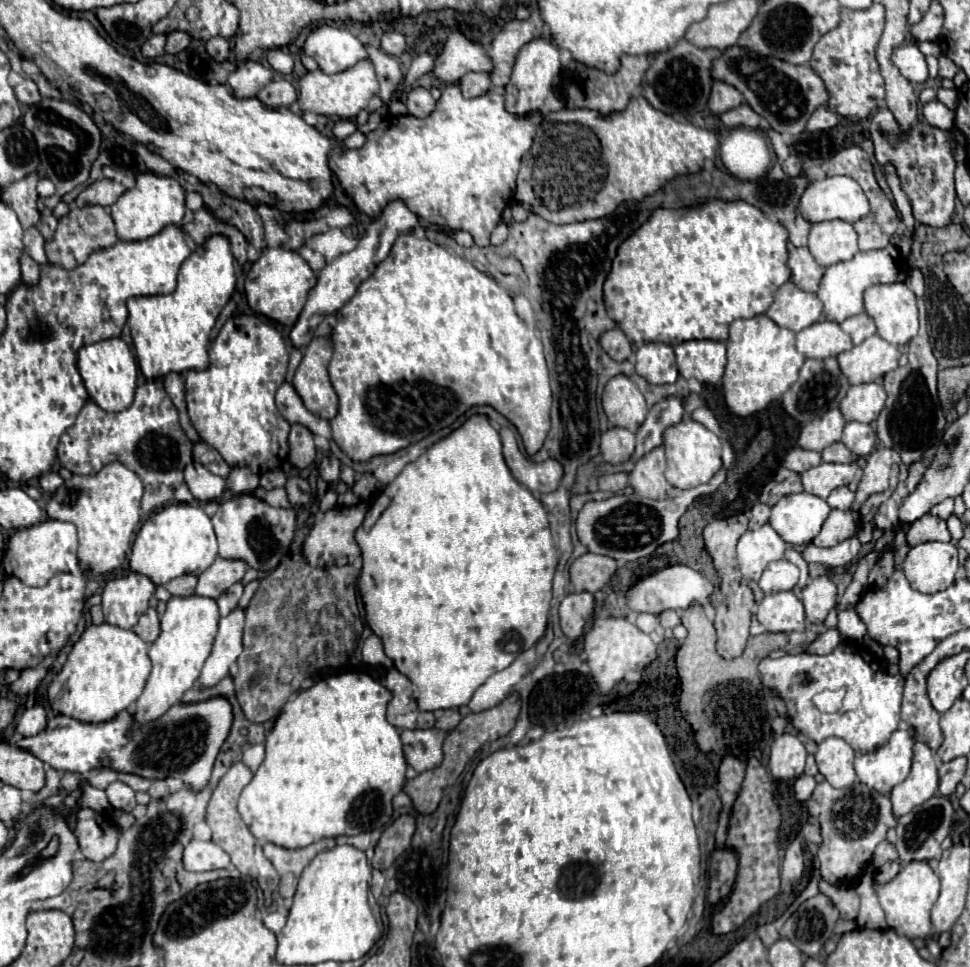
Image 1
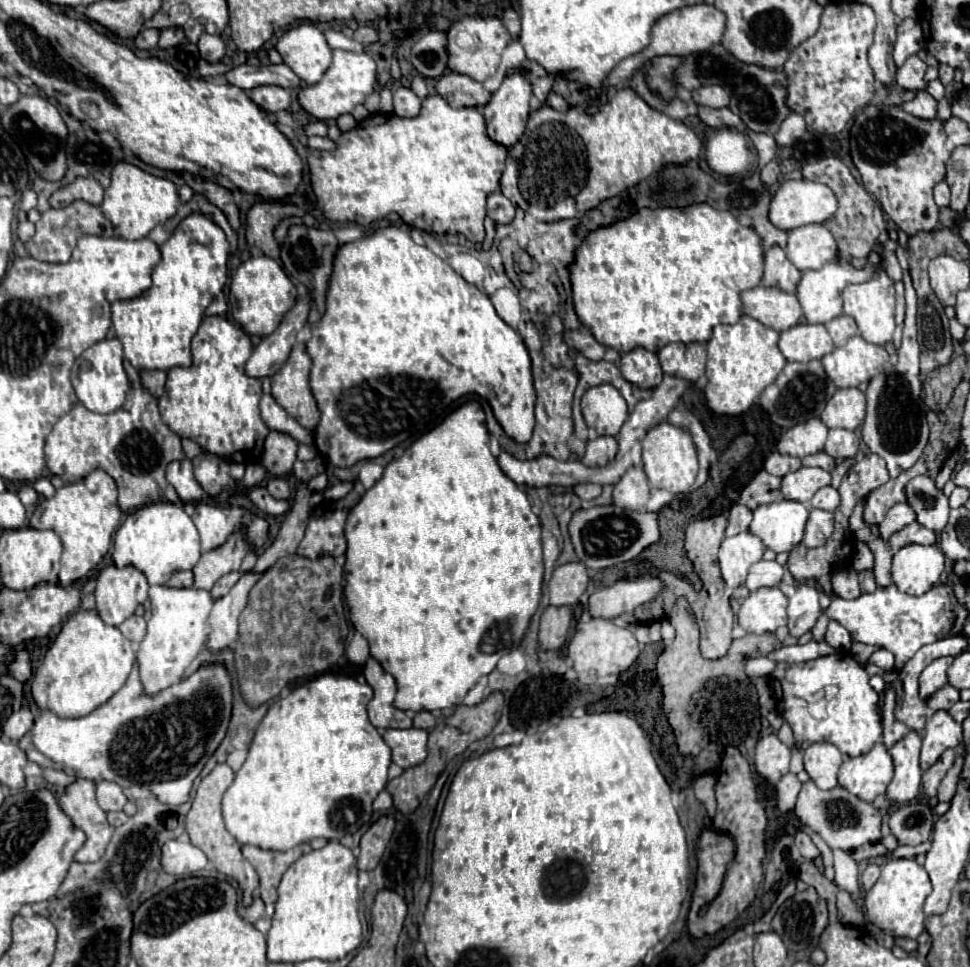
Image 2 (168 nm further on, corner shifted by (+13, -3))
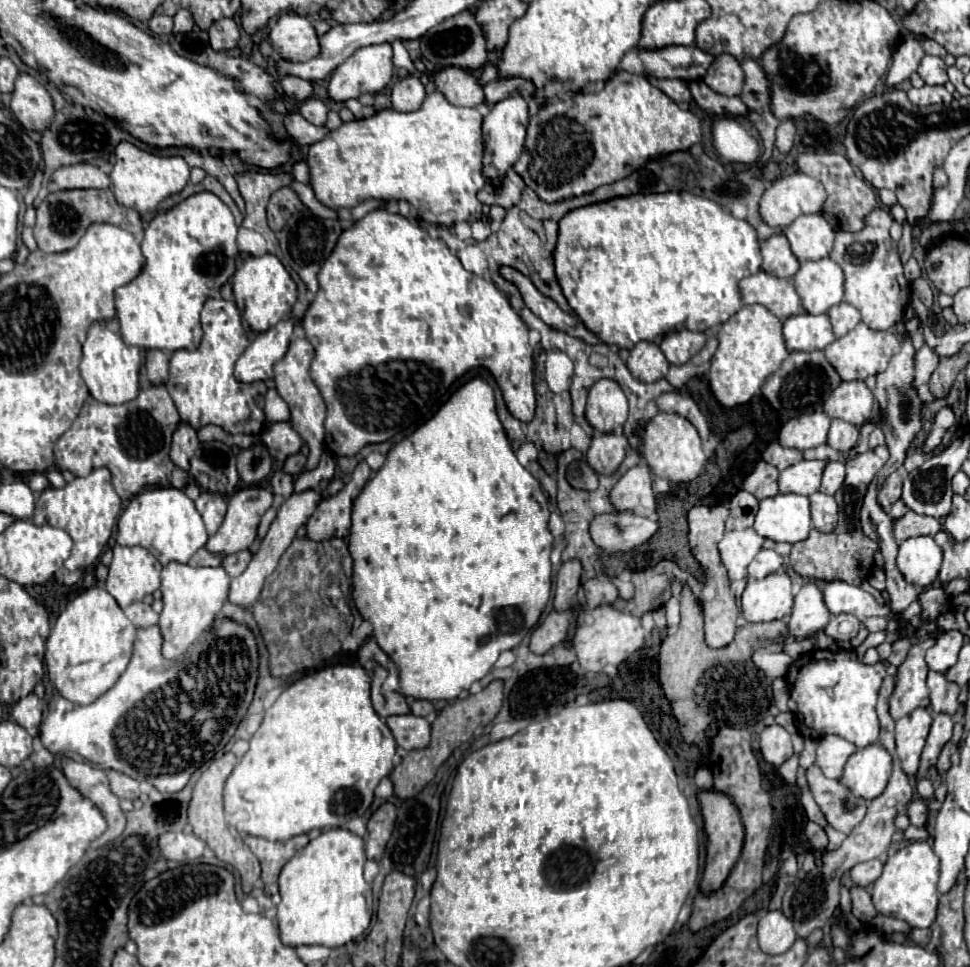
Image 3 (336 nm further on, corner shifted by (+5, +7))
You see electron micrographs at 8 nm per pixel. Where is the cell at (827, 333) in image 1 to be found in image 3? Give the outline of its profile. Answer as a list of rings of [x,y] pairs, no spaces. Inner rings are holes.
[[[799,309],[799,315],[791,315],[785,323],[783,323],[783,339],[785,339],[785,345],[789,351],[815,351],[815,349],[825,349],[831,341],[835,341],[835,335],[833,335],[833,329],[831,329],[831,323],[829,323],[829,317],[827,315],[809,315],[809,313],[803,309]]]

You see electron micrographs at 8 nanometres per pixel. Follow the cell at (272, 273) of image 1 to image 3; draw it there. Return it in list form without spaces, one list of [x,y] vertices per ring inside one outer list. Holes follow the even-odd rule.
[[[275,255],[247,257],[233,275],[233,295],[239,299],[243,321],[247,321],[251,331],[261,333],[289,315],[297,301],[297,285],[291,281],[291,275]]]

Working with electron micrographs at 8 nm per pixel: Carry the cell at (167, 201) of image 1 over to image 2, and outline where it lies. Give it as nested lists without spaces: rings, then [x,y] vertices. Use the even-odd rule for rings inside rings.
[[[125,161],[117,163],[111,173],[111,185],[105,191],[105,199],[101,203],[103,215],[113,223],[115,235],[123,239],[143,239],[157,225],[169,221],[179,207],[179,195],[175,185],[169,179],[161,179],[141,171],[135,165]]]

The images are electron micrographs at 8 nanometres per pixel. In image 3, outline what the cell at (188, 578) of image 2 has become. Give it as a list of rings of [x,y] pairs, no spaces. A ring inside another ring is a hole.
[[[201,547],[191,559],[189,559],[189,565],[203,565],[203,567],[215,567],[215,565],[221,565],[223,561],[223,553],[211,553],[207,551],[205,547]]]

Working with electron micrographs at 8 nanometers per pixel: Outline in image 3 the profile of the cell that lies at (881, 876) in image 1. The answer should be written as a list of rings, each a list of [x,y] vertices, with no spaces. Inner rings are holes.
[[[871,859],[871,861],[865,861],[865,863],[859,863],[855,865],[849,875],[851,875],[851,881],[853,885],[859,885],[859,887],[867,887],[871,885],[883,871],[883,863],[879,859]]]

